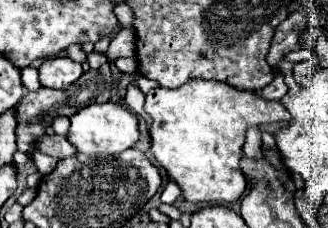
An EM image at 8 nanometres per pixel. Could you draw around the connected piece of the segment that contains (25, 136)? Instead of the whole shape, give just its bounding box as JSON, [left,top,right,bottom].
[16,65,114,151]

